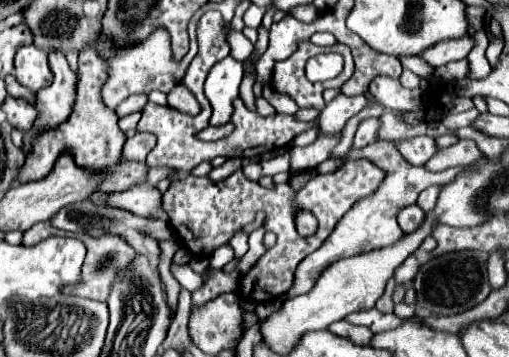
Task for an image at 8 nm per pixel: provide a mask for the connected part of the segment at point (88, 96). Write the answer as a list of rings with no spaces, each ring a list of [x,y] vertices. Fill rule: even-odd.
[[[89,46],[89,48],[83,48],[79,52],[77,98],[75,98],[75,104],[73,104],[73,112],[57,128],[41,130],[41,132],[37,132],[37,136],[33,136],[33,140],[31,140],[33,150],[31,150],[31,154],[27,154],[25,166],[19,172],[19,182],[21,184],[45,178],[53,170],[53,164],[55,164],[57,156],[65,148],[75,152],[75,164],[79,168],[99,170],[99,172],[105,174],[107,180],[101,180],[101,184],[95,188],[95,192],[113,194],[113,192],[123,192],[123,190],[127,190],[135,184],[145,182],[149,166],[123,158],[121,148],[125,144],[125,134],[117,126],[115,110],[105,108],[105,104],[101,100],[101,84],[105,84],[105,80],[109,78],[107,74],[109,74],[109,68],[105,68],[105,60],[101,60],[97,48]]]

